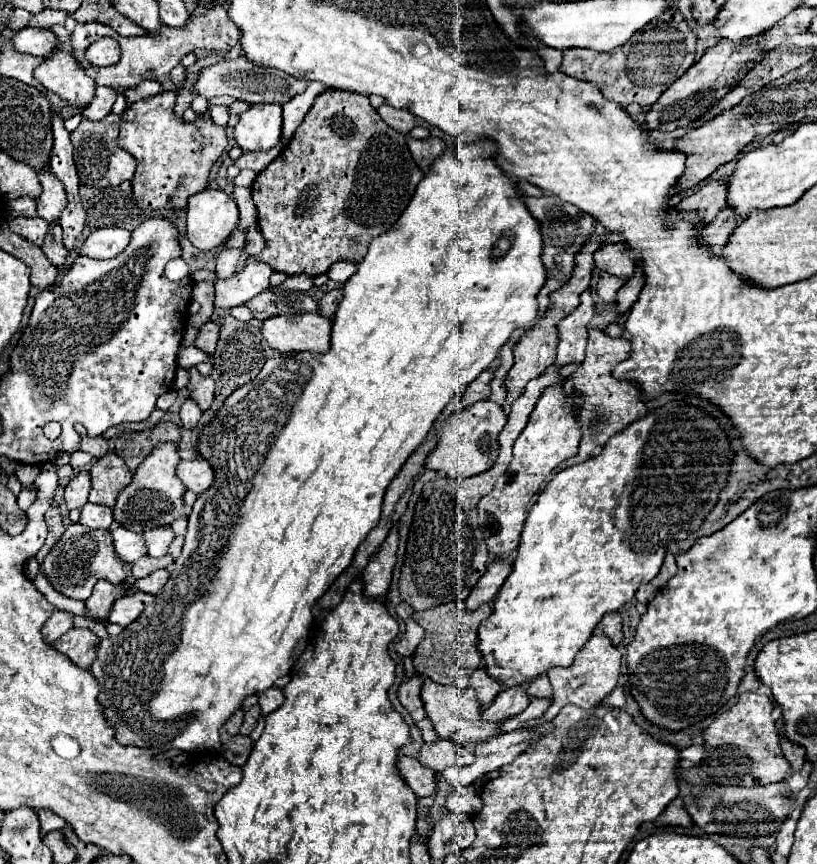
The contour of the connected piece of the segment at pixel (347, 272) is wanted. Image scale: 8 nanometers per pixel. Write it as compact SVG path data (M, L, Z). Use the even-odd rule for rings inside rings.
M339 260L339 262L335 262L335 264L329 268L327 276L329 276L333 282L345 284L345 282L349 280L349 276L351 276L355 270L357 270L357 266L351 264L349 260Z

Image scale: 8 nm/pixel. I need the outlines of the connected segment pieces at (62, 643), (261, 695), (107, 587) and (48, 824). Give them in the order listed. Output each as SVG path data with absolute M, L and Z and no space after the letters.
M71 628L59 640L55 640L53 646L67 654L77 666L89 668L97 656L99 636L89 628Z
M275 686L273 688L267 688L263 692L257 692L257 698L259 698L259 706L263 710L263 716L267 716L269 712L277 710L283 704L283 700L285 700L283 690L281 688L275 688Z
M97 580L91 598L85 602L87 610L89 610L89 616L91 618L101 618L101 620L107 618L115 600L123 598L123 596L129 596L129 594L133 594L133 588L129 588L127 582L113 584L109 580Z
M39 810L37 814L39 814L39 820L41 820L41 834L65 828L65 822L55 812L51 812L51 810Z

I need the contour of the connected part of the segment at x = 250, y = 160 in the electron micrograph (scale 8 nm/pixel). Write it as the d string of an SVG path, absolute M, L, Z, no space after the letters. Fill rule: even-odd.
M279 143L273 150L267 150L267 152L245 152L245 154L235 162L235 166L239 166L239 168L249 168L249 170L253 170L253 172L261 172L263 168L267 168L267 166L281 154L282 149L283 145Z

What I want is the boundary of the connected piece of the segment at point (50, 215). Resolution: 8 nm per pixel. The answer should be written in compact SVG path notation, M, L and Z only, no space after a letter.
M41 172L39 180L43 186L43 192L37 200L37 214L49 224L55 224L59 222L63 210L67 208L67 196L63 190L63 184L51 172Z

